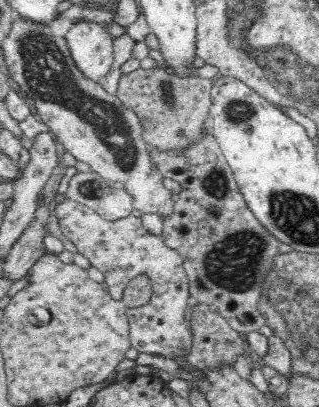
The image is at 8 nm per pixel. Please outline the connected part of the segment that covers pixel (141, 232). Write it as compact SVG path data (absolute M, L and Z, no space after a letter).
M66 198L60 204L57 204L56 218L64 233L64 236L71 241L78 249L78 253L87 257L90 260L91 266L96 267L106 277L107 283L111 288L109 294L115 300L123 300L123 292L129 282L137 275L145 274L152 281L153 295L147 304L126 310L129 329L129 340L132 348L139 351L139 353L147 353L149 355L155 354L155 357L163 357L167 360L177 360L181 358L188 358L193 351L193 333L190 324L185 323L185 310L187 305L192 301L190 296L190 283L188 275L184 268L183 258L171 248L165 245L162 236L155 236L145 230L140 218L135 218L130 215L128 218L121 218L114 222L108 222L89 209L84 204L79 204L74 200Z

